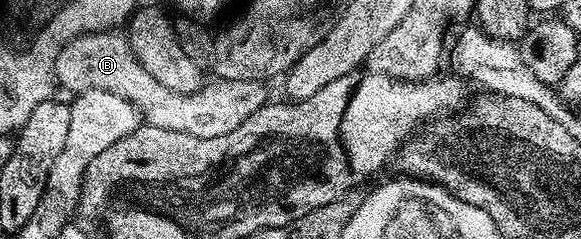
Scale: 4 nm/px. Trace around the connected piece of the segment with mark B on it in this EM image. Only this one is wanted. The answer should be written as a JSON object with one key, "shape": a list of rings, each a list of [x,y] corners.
{"shape":[[[117,29],[112,31],[93,31],[90,35],[75,37],[59,53],[59,57],[55,61],[55,73],[57,74],[58,84],[62,88],[65,86],[67,90],[73,91],[72,93],[91,90],[113,93],[115,97],[121,97],[123,101],[131,104],[134,110],[137,111],[138,116],[148,126],[190,135],[195,139],[224,141],[236,135],[237,130],[260,107],[264,107],[267,102],[265,91],[261,88],[264,86],[257,81],[231,81],[227,79],[224,81],[213,81],[210,87],[209,84],[202,86],[201,90],[197,91],[194,95],[171,93],[171,89],[163,89],[163,85],[159,85],[159,81],[155,81],[155,77],[151,77],[151,73],[147,73],[147,69],[143,69],[143,65],[139,65],[139,61],[131,49],[128,38]]]}

